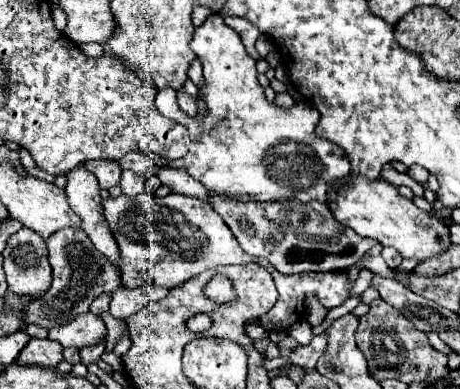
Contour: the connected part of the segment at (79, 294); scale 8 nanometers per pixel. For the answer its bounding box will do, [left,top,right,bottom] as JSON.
[26,227,120,329]

